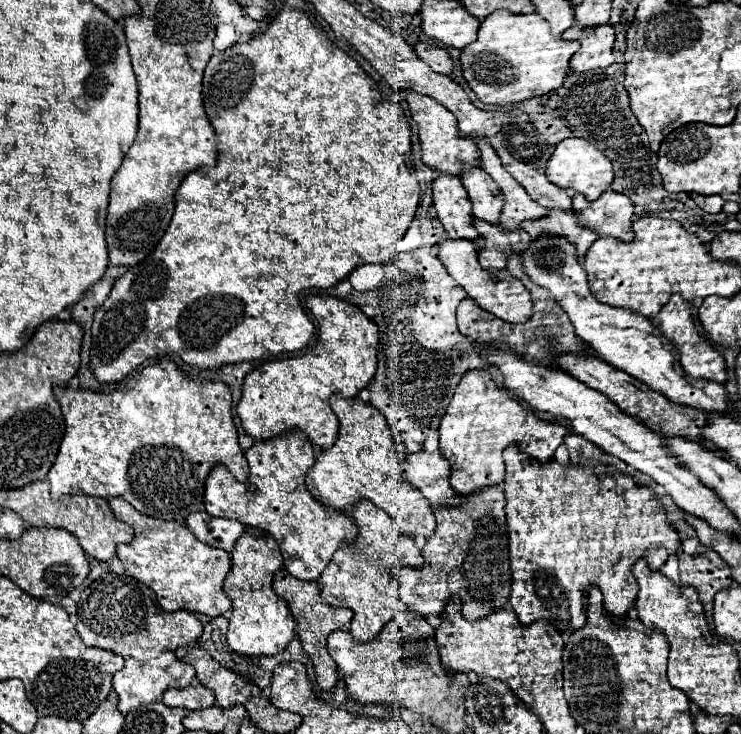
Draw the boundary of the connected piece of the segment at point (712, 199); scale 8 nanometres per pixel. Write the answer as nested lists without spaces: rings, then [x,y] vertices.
[[[690,193],[690,197],[694,199],[694,203],[708,211],[708,213],[718,213],[722,211],[722,205],[724,205],[724,199],[718,197],[718,195],[700,195],[700,193]]]

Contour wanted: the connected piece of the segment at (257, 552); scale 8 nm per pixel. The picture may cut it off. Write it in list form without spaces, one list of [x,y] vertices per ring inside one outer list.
[[[246,529],[232,551],[232,569],[224,581],[224,593],[232,601],[228,645],[238,655],[272,657],[282,653],[296,635],[296,623],[284,599],[276,597],[272,589],[274,573],[282,569],[282,553],[278,543],[260,529]]]

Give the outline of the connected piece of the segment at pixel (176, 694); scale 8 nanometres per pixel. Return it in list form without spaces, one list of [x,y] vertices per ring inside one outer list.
[[[194,683],[186,689],[170,689],[162,695],[162,703],[168,707],[184,707],[188,711],[206,709],[214,705],[214,693],[200,683]]]

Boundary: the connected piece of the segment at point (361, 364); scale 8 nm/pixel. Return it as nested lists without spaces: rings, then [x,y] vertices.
[[[310,295],[306,301],[320,329],[318,343],[300,357],[266,361],[244,379],[242,399],[236,411],[246,435],[256,441],[300,429],[312,445],[330,449],[338,437],[338,417],[330,409],[330,397],[334,393],[342,393],[348,399],[356,397],[376,375],[376,323],[370,321],[360,307],[336,297],[326,297],[330,295]]]

